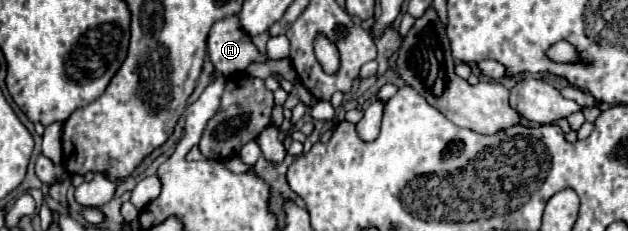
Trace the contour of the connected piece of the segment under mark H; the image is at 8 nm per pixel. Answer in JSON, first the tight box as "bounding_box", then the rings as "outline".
{"bounding_box":[206,16,262,78],"outline":[[[238,16],[222,18],[210,28],[206,50],[214,68],[220,70],[226,78],[244,72],[250,62],[262,60],[250,36],[240,30]]]}

